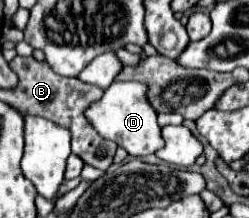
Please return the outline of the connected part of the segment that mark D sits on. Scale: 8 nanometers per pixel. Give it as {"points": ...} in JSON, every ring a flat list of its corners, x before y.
{"points":[[113,82,105,90,103,98,85,110,85,116,103,138,125,148,127,154,135,158,155,154,163,146,161,128,157,124,157,112,147,102,145,92,147,88,141,82]]}

